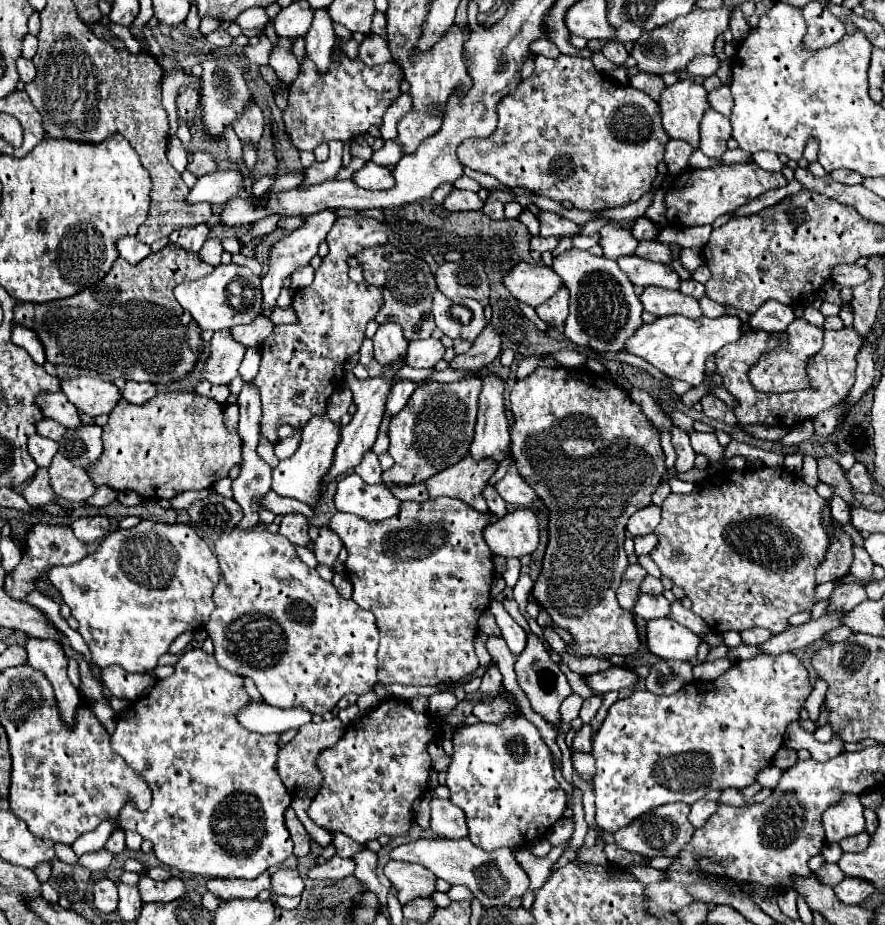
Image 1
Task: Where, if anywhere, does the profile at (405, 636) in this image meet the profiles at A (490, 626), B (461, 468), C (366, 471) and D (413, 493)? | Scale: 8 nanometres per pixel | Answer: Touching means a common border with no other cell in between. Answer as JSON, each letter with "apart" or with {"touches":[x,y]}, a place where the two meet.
{"A":{"touches":[478,619]},"B":{"touches":[459,500]},"C":"apart","D":{"touches":[414,500]}}

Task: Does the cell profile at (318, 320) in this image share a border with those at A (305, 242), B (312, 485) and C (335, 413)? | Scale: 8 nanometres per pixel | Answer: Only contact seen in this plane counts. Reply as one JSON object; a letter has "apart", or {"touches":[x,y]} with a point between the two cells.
{"A":{"touches":[330,228]},"B":{"touches":[310,418]},"C":{"touches":[330,396]}}

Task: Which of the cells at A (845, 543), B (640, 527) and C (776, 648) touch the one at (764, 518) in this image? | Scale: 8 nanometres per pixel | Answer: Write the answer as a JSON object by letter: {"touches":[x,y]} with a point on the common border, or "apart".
{"A":{"touches":[819,564]},"B":{"touches":[660,519]},"C":{"touches":[780,632]}}

